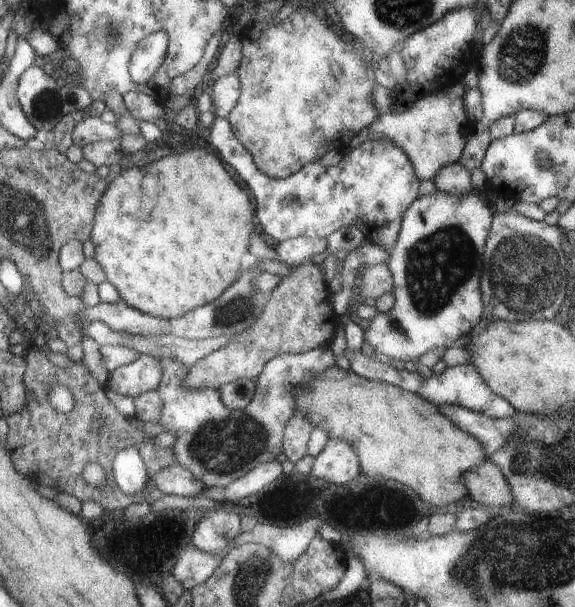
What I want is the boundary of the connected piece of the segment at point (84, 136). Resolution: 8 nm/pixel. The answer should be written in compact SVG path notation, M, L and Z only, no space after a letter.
M99 116L83 118L72 130L72 142L82 149L94 142L107 140L123 140L123 132L116 125L103 122Z

